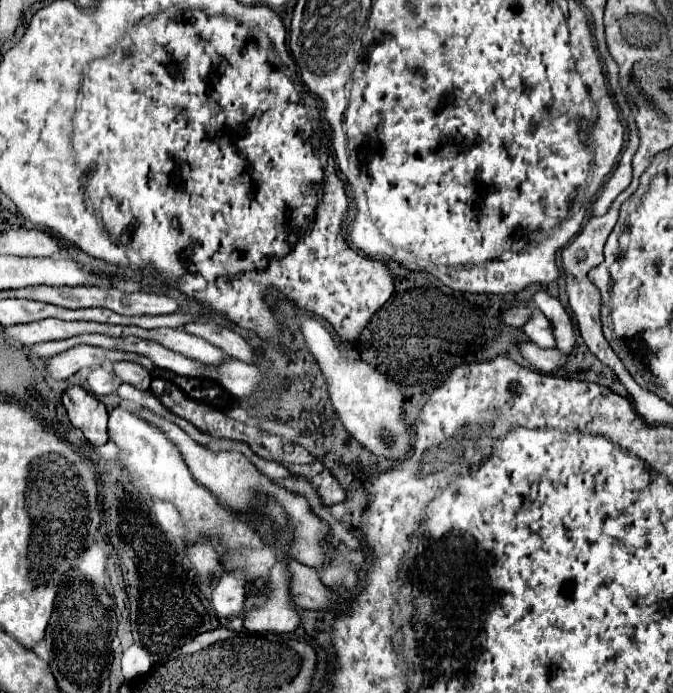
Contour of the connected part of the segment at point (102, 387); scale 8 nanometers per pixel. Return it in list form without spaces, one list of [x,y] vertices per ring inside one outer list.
[[[98,367],[94,371],[90,371],[88,375],[88,385],[90,385],[90,391],[100,397],[100,395],[108,395],[112,391],[116,391],[116,385],[118,381],[114,379],[114,373],[108,369],[108,367]]]

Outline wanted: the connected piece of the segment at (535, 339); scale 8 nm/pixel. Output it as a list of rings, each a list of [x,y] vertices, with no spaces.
[[[532,309],[530,319],[524,323],[522,331],[528,335],[528,339],[532,343],[536,343],[538,347],[554,347],[554,335],[550,331],[550,321],[542,315],[542,311]]]

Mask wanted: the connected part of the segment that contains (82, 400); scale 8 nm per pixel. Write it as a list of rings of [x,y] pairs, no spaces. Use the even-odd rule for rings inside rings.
[[[76,385],[68,387],[61,396],[61,400],[64,407],[68,409],[70,423],[84,433],[90,445],[98,447],[108,441],[108,433],[106,433],[108,411],[104,403],[100,403],[92,393]]]

